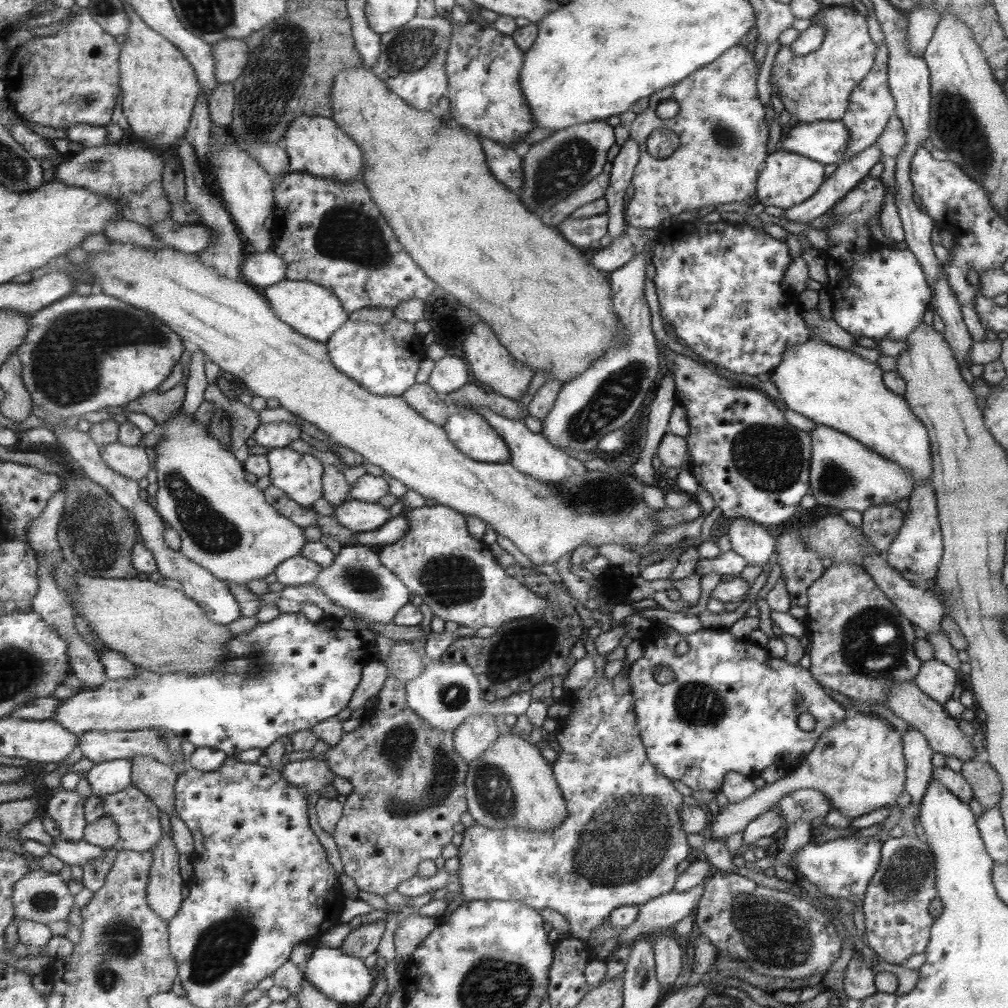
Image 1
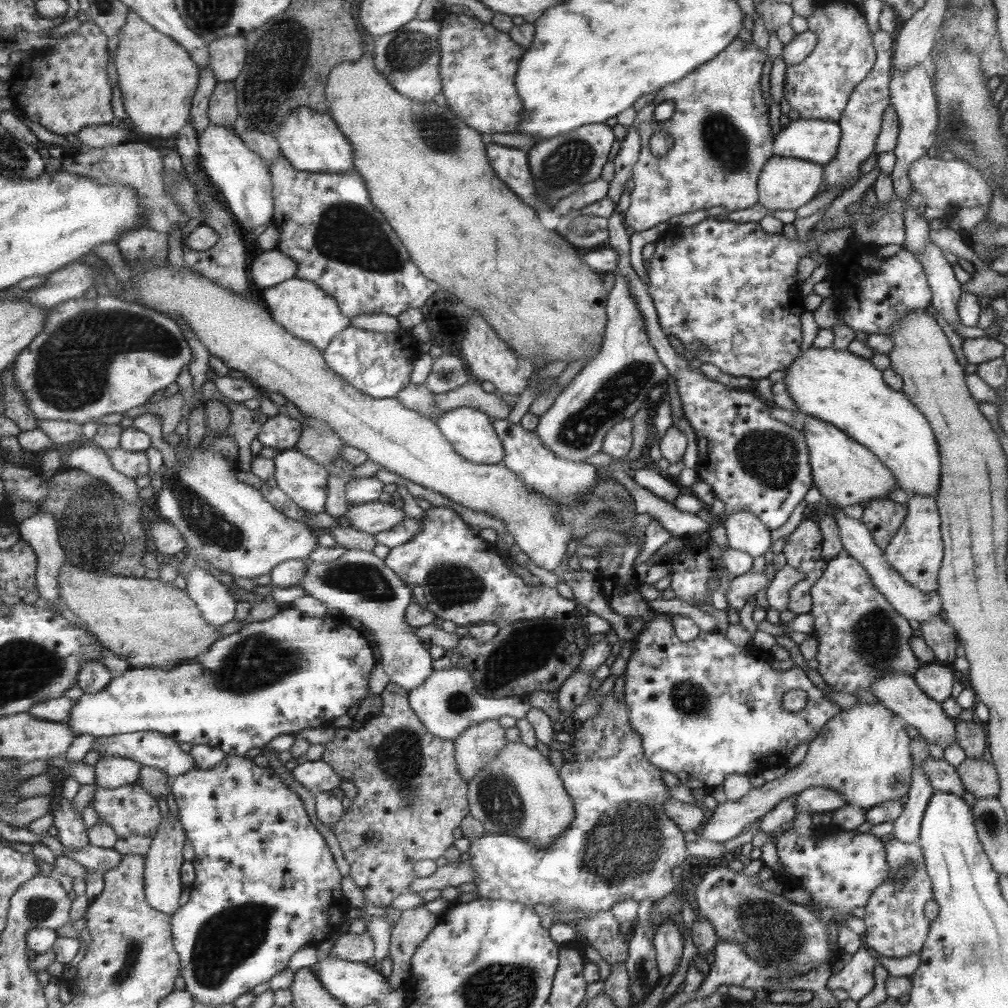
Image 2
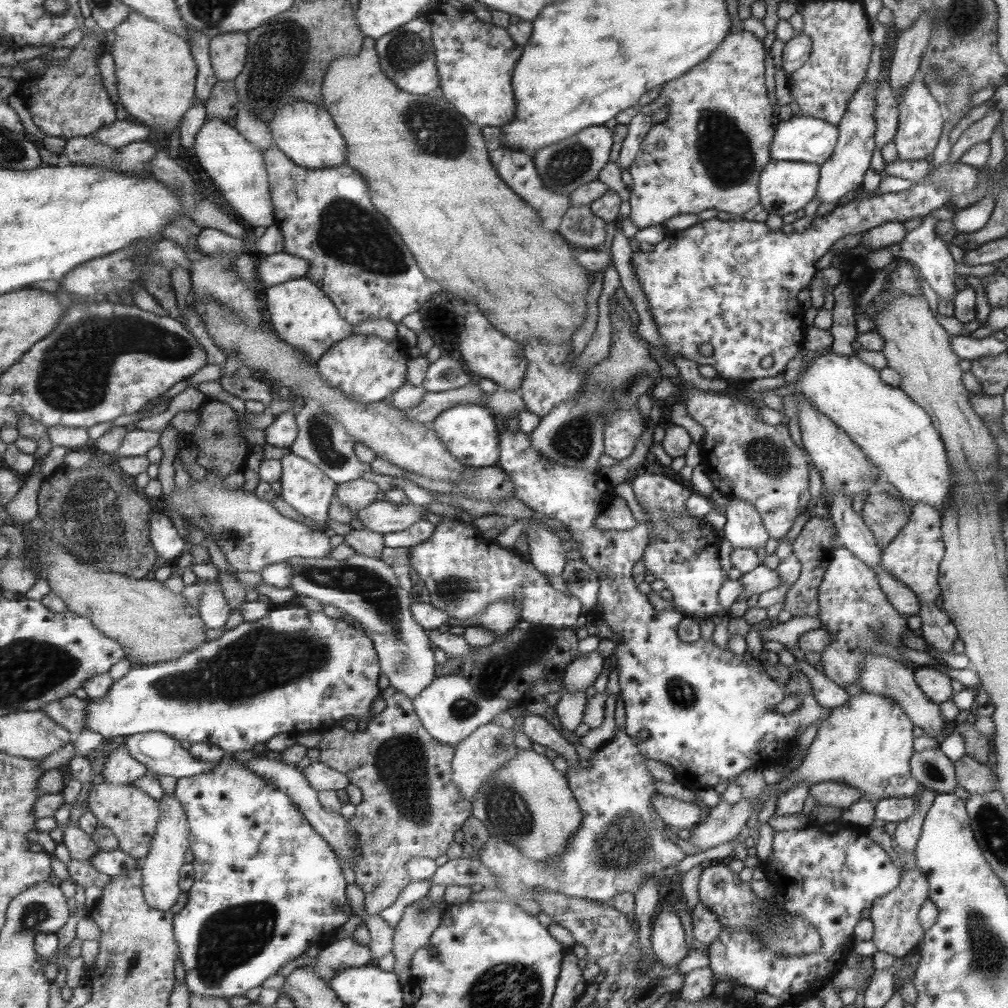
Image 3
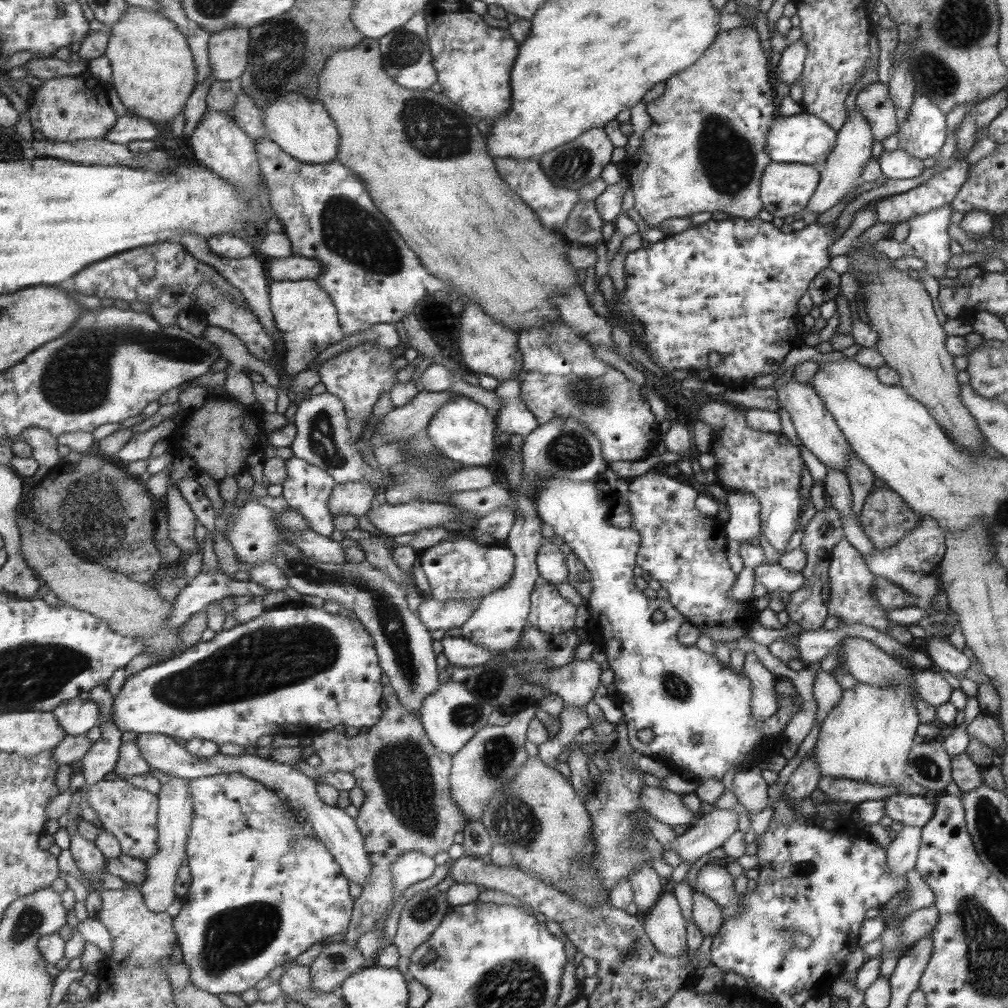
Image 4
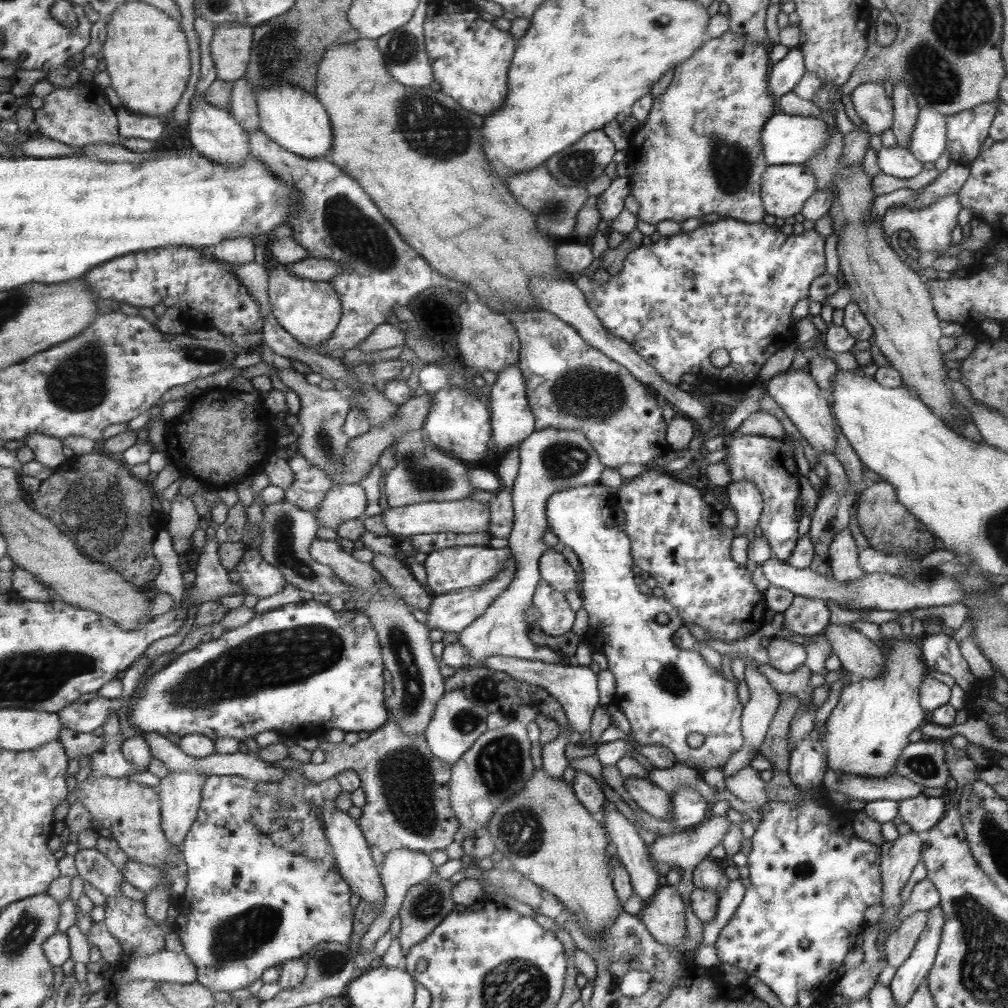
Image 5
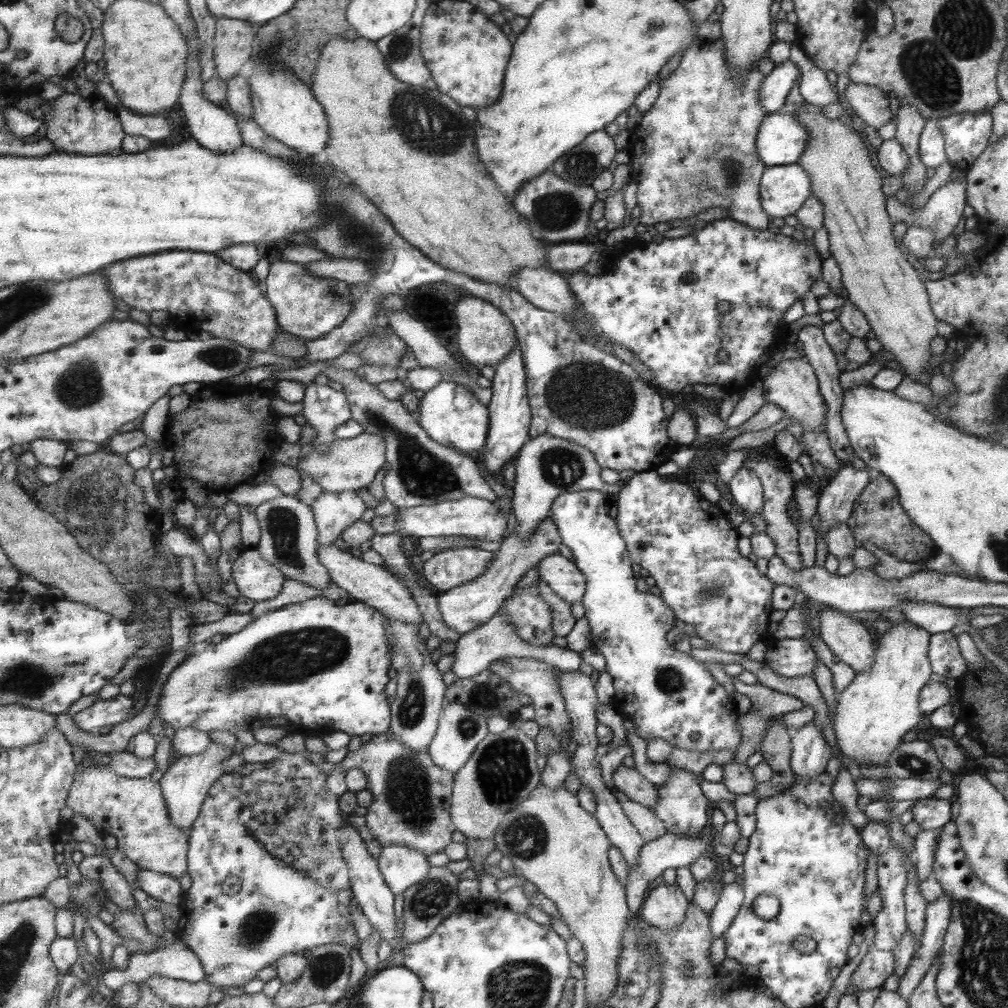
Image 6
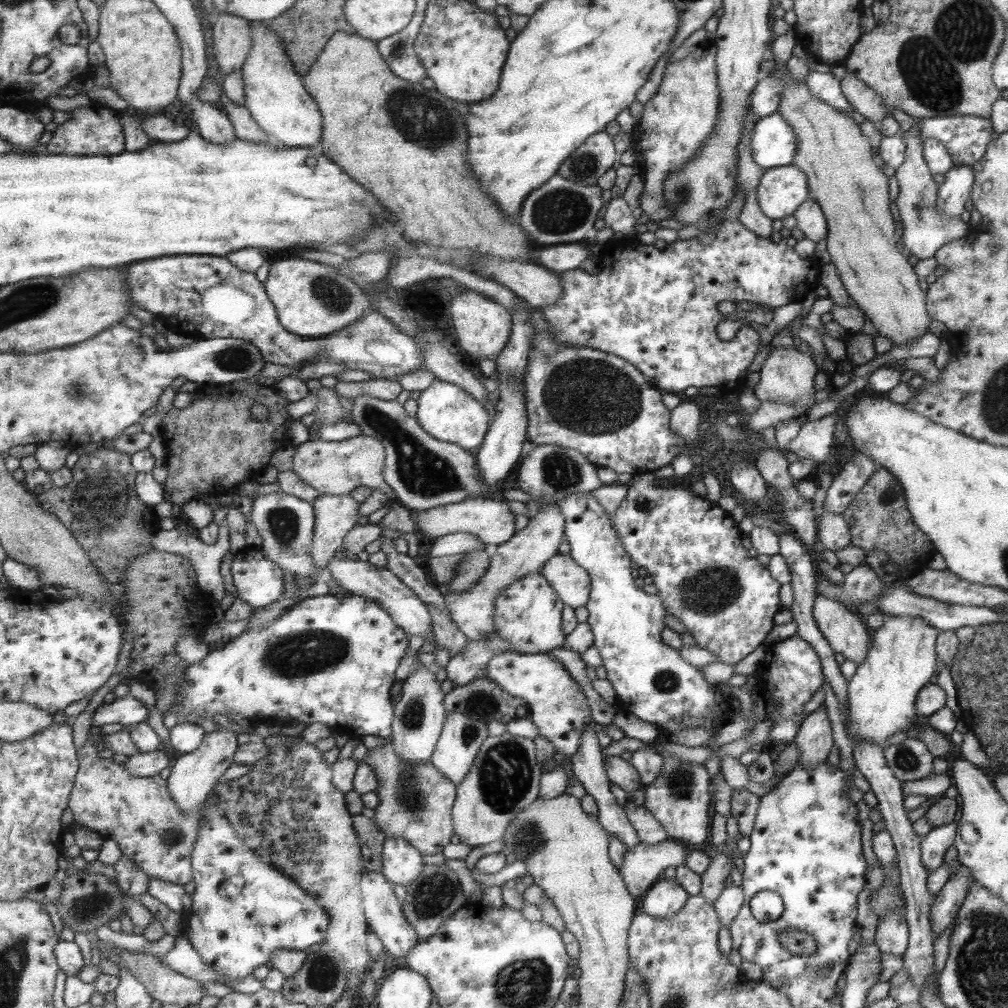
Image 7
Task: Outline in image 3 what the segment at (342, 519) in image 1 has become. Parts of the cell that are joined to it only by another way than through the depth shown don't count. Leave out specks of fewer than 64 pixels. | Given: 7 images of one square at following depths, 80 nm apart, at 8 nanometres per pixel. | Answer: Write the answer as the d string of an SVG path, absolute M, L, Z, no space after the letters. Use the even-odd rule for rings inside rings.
M376 500L366 509L358 510L356 517L364 524L365 529L387 534L387 532L397 532L403 530L415 521L421 519L421 513L426 508L424 505L413 505L411 502L393 504L385 500Z

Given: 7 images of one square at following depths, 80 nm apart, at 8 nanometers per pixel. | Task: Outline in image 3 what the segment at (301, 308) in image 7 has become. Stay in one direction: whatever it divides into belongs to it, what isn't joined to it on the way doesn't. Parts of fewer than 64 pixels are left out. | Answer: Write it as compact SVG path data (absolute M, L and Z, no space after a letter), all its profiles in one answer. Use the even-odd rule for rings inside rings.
M298 278L297 280L284 282L284 284L281 285L267 287L265 295L267 298L266 309L270 312L271 316L271 326L282 336L282 339L286 340L286 343L292 344L296 349L305 352L304 355L310 358L312 365L317 364L320 358L323 357L333 345L347 338L354 332L354 326L340 315L340 310L332 302L332 299L310 278Z

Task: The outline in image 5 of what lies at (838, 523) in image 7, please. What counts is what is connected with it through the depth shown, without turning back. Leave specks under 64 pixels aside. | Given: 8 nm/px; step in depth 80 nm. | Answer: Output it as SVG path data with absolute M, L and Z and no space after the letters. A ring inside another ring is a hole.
M847 529L834 536L828 550L828 557L832 577L837 582L853 582L865 575L859 563L859 550Z

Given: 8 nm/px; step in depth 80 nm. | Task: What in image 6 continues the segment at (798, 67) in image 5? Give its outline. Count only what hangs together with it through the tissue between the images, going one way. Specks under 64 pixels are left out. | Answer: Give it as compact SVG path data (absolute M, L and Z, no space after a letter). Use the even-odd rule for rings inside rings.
M786 59L774 64L771 72L764 77L760 86L758 103L768 112L783 110L785 96L800 77L798 66Z

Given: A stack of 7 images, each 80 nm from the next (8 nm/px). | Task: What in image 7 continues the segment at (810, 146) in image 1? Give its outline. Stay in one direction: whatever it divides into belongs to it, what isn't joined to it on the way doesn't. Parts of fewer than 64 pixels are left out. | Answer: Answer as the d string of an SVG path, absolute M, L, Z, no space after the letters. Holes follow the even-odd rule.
M775 111L756 122L750 142L752 158L763 170L792 165L796 142L792 126Z

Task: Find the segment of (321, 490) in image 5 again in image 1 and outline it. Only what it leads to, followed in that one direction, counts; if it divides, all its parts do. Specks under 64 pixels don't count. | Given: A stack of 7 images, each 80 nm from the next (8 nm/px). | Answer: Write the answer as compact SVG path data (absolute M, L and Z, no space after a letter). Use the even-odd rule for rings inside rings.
M270 448L269 459L271 484L284 490L292 499L306 507L324 496L321 460L308 453L291 448Z

